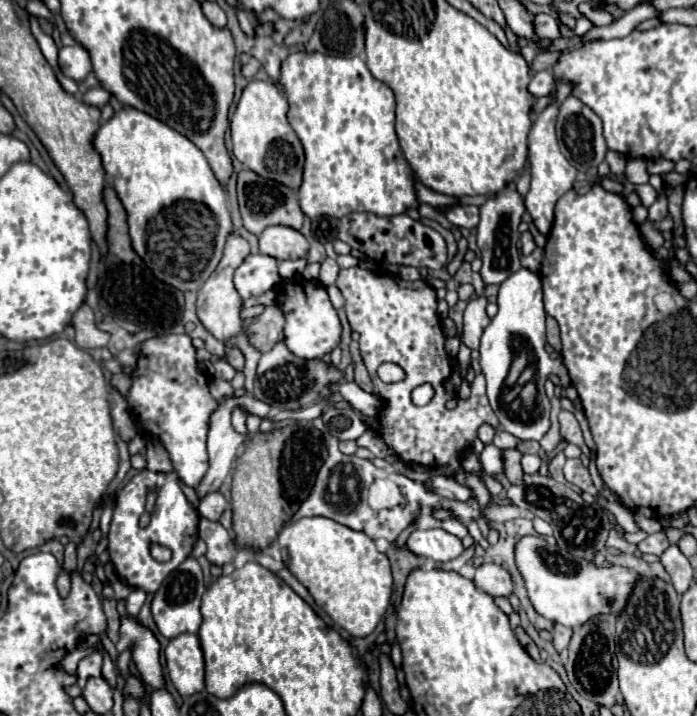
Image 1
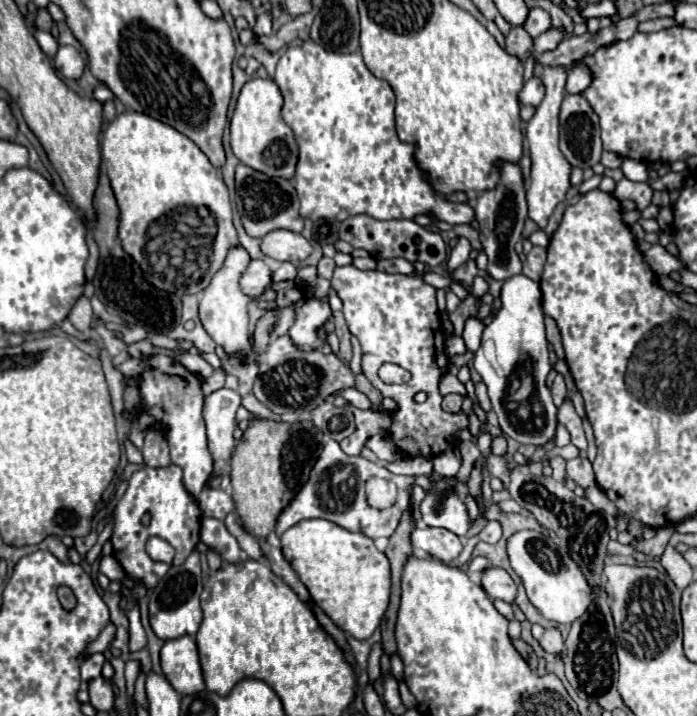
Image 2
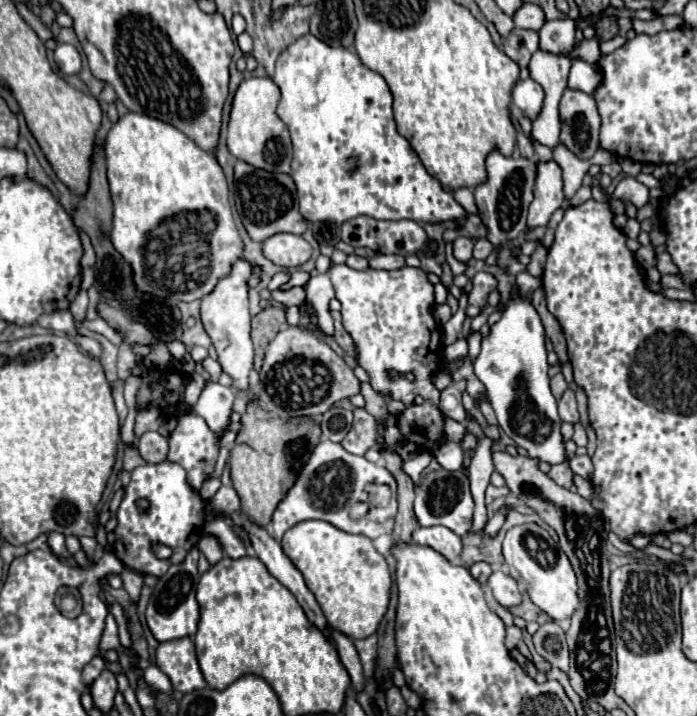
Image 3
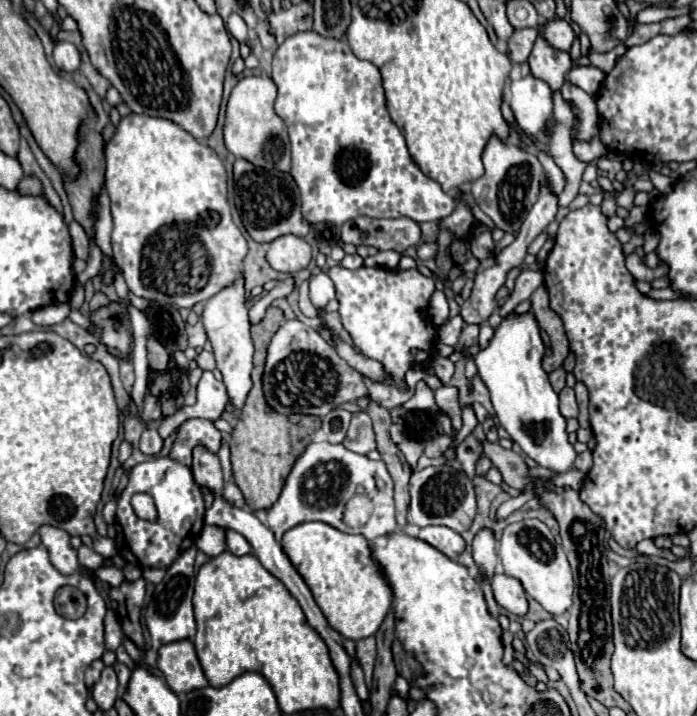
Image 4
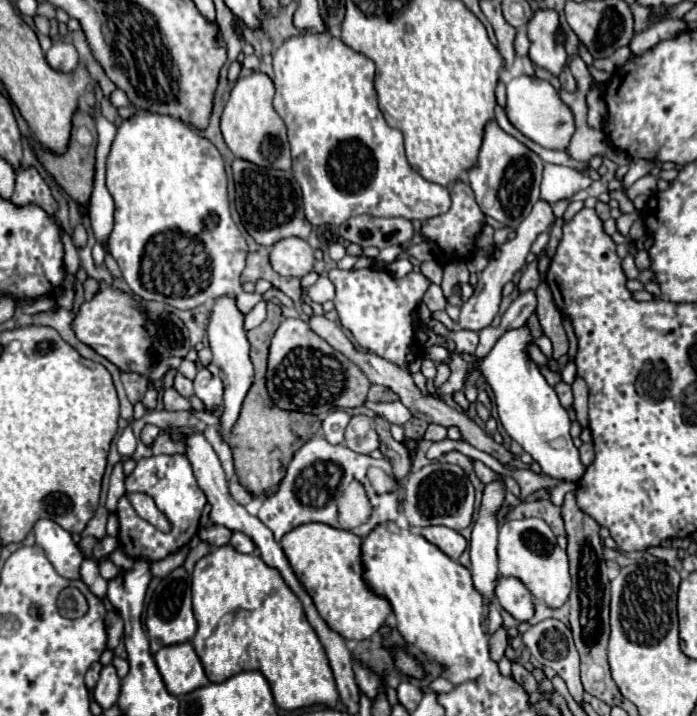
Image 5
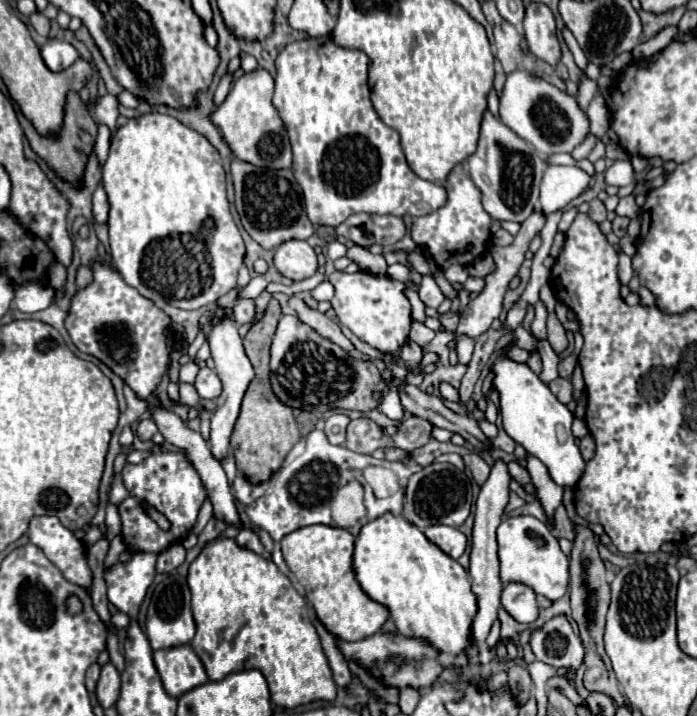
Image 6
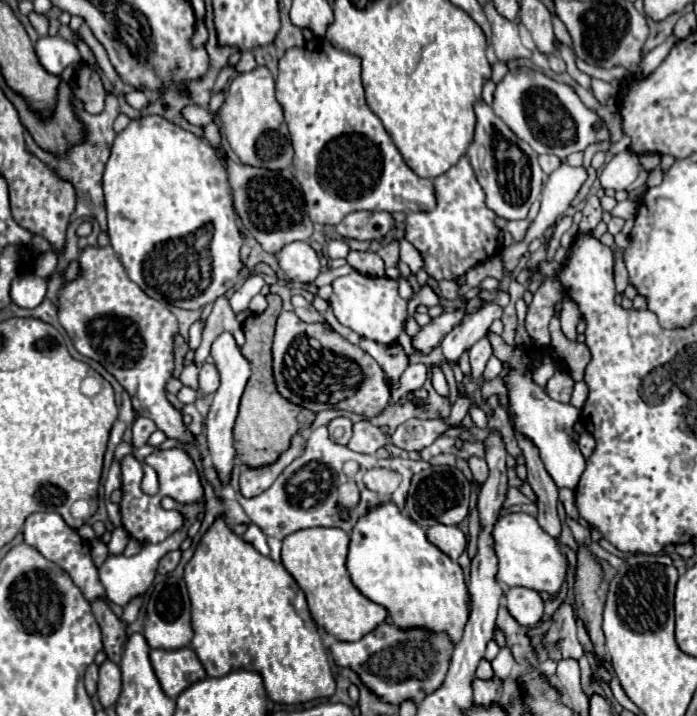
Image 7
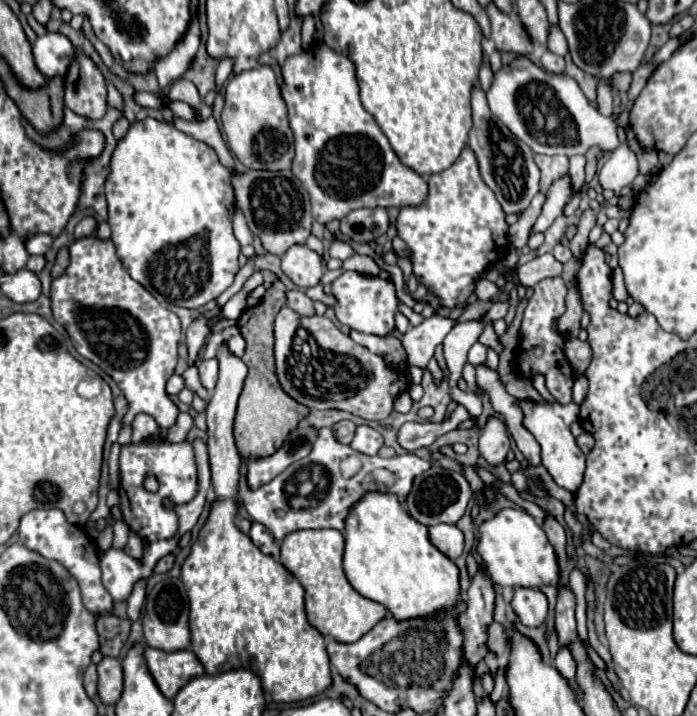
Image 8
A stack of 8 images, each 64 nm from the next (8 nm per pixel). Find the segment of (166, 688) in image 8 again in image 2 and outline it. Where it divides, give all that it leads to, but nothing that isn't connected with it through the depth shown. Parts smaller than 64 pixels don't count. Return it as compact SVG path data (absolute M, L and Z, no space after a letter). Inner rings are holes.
M180 636L168 640L160 652L162 670L174 690L182 696L204 690L202 666L196 648L196 640L192 636Z

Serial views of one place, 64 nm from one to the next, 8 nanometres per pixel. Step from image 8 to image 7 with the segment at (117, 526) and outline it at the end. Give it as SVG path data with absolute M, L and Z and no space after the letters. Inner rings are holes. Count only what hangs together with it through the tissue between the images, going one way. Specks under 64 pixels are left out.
M120 526L120 528L114 528L112 530L112 540L108 542L108 550L110 550L110 556L120 556L128 544L130 536L126 534L126 530Z

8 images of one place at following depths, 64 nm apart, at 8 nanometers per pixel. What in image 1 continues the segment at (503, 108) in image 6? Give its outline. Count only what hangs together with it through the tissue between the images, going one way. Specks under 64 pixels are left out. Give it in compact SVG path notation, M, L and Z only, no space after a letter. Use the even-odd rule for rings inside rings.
M542 70L542 72L536 72L536 74L534 74L528 90L530 90L536 98L540 98L540 96L550 94L550 90L552 90L554 86L556 86L554 74L552 74L550 70Z

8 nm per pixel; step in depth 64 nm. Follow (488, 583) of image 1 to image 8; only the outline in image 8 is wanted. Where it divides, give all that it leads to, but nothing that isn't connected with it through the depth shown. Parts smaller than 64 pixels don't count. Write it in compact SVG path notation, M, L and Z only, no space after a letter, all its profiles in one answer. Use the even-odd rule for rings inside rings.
M516 588L512 596L512 612L524 626L540 626L548 616L548 600L542 590Z

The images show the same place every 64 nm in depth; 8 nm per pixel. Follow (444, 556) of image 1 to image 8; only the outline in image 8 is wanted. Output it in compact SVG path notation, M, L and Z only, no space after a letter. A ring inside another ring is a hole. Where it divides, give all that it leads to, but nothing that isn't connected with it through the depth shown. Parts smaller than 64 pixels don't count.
M436 524L428 530L430 534L430 542L442 552L446 554L450 560L456 560L462 550L464 550L464 534L450 524Z

